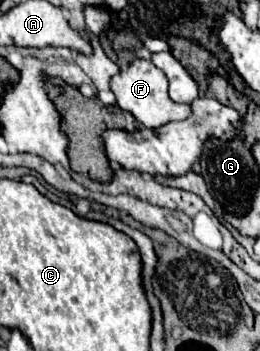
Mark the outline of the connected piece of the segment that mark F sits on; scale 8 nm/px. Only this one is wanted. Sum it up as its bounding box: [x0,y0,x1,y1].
[111,60,191,128]

